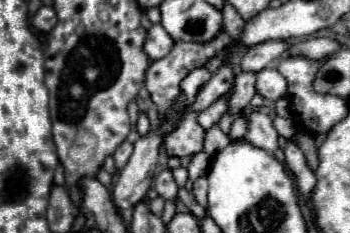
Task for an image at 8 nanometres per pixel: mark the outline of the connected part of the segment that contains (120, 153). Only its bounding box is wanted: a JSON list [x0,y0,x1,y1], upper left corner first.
[113,141,133,173]

